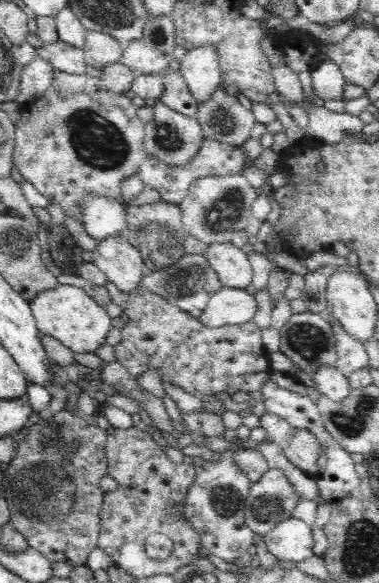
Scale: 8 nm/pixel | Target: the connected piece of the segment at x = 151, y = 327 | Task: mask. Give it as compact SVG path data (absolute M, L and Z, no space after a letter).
M107 282L105 289L109 292L113 303L123 308L122 313L127 315L127 325L120 329L121 339L114 345L115 359L129 373L129 376L137 378L149 369L156 369L161 383L170 383L181 387L183 391L195 395L203 401L207 410L217 415L223 415L226 409L223 401L219 400L215 393L227 393L235 395L237 391L260 391L263 383L267 383L271 377L270 358L268 351L264 348L262 340L262 329L253 320L241 325L222 325L219 327L207 327L197 317L191 316L189 312L179 309L176 305L169 303L157 293L150 292L141 283L135 291L125 293L119 291L113 283Z

